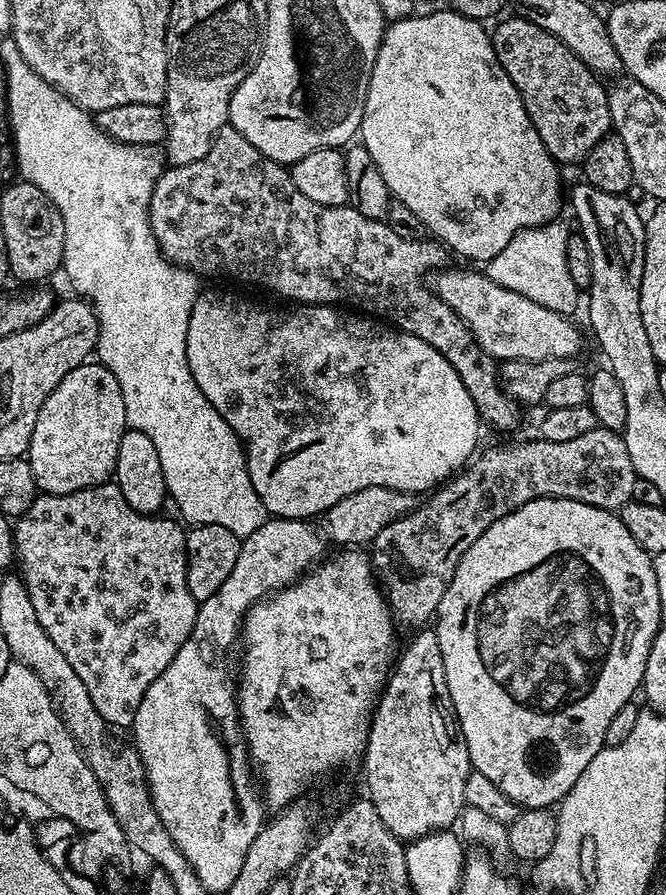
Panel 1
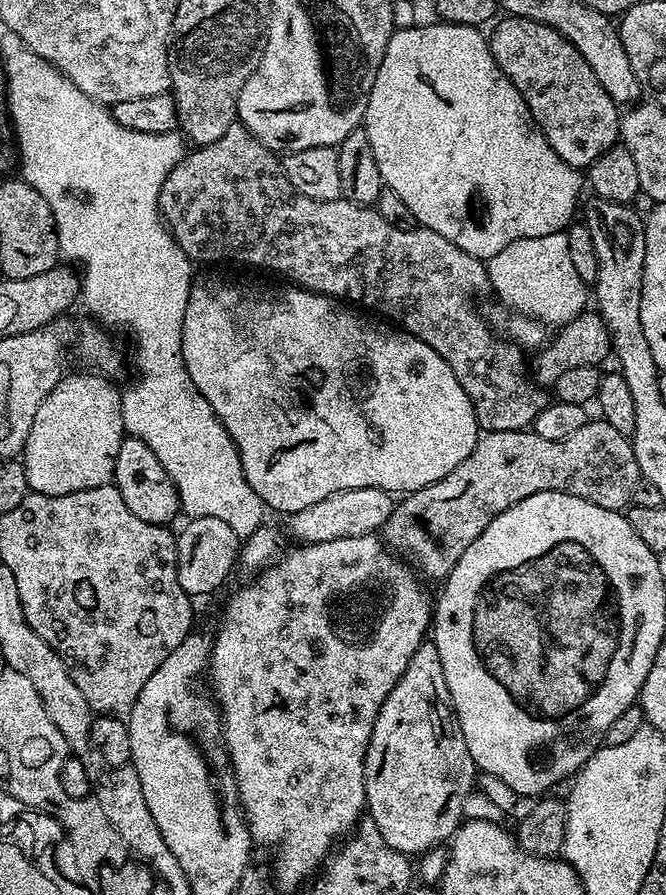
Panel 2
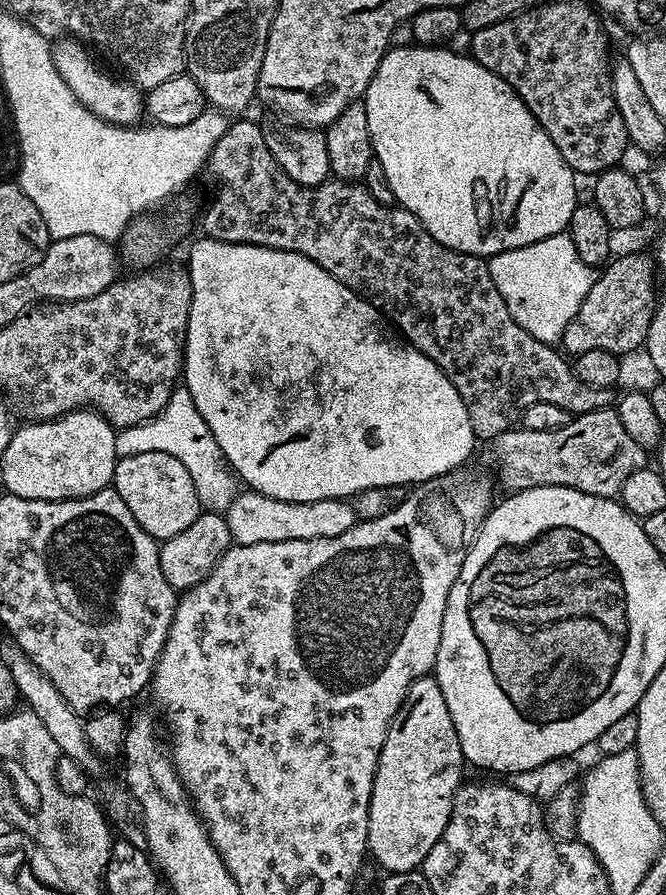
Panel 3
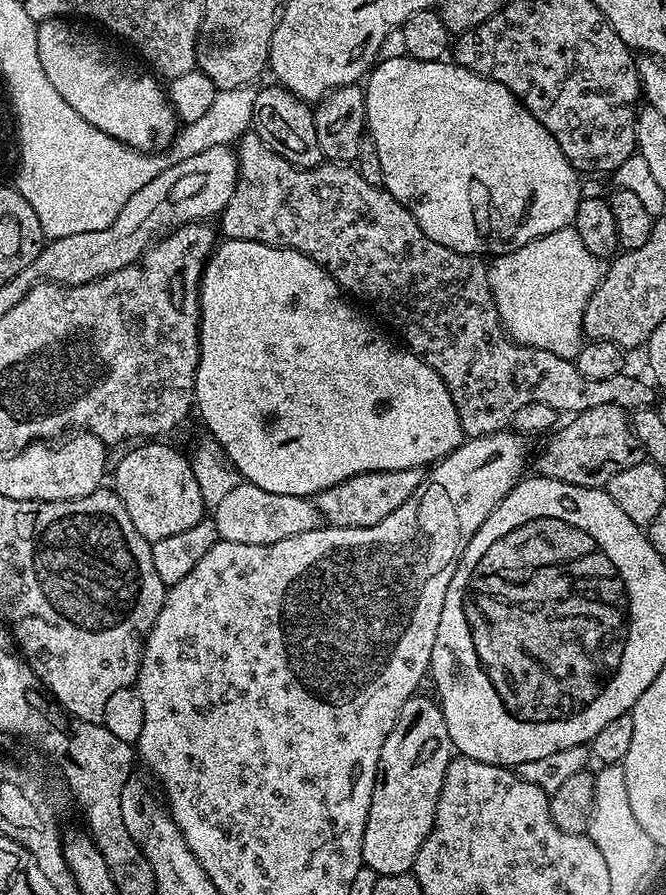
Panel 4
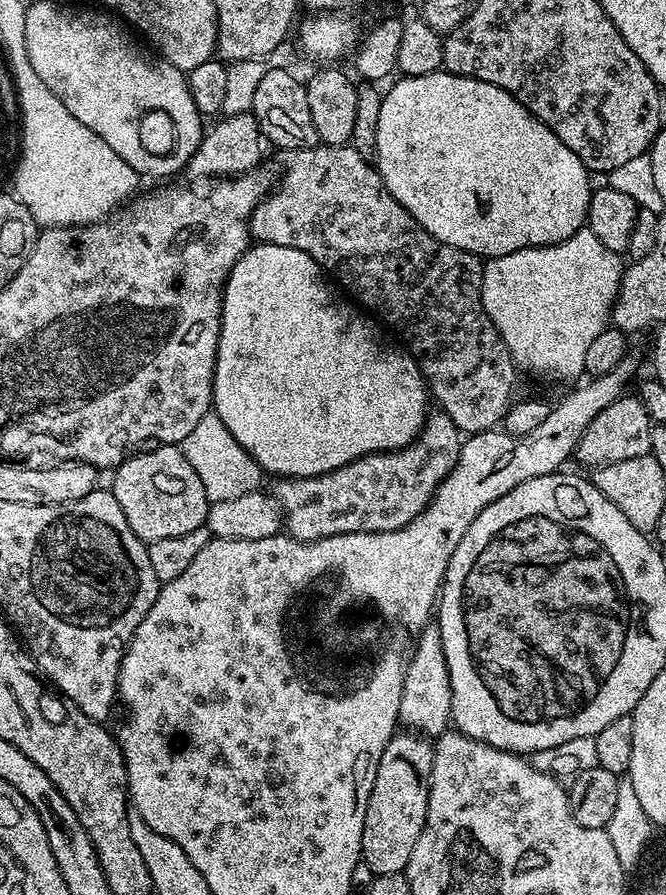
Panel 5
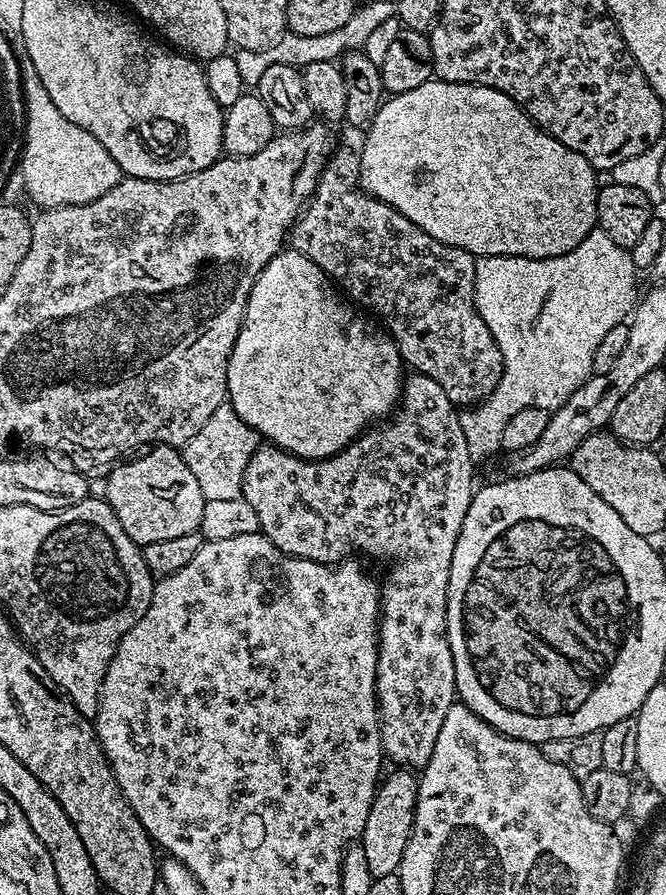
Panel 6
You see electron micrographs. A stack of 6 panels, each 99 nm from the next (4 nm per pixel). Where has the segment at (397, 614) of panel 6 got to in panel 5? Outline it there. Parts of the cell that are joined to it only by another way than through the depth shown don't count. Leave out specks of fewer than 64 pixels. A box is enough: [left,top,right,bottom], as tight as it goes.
[274,410,462,738]

